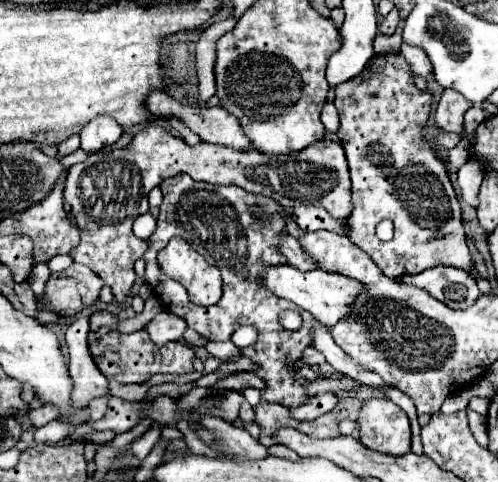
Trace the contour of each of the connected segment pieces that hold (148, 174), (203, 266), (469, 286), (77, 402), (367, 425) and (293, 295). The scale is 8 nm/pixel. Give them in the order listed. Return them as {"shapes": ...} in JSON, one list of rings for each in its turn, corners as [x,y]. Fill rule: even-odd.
{"shapes":[[[[150,124],[140,130],[128,146],[108,154],[90,154],[84,162],[70,166],[64,184],[64,202],[72,206],[72,216],[82,230],[80,244],[70,256],[74,262],[92,268],[112,288],[118,302],[128,296],[136,280],[134,262],[148,250],[148,242],[134,236],[132,222],[148,212],[148,192],[180,172],[212,184],[236,184],[248,192],[268,196],[288,210],[298,204],[320,204],[332,218],[344,220],[352,208],[344,148],[334,140],[314,142],[302,152],[268,156],[256,150],[238,152],[208,142],[188,146],[162,126]]],[[[172,238],[160,252],[158,252],[158,264],[164,270],[164,274],[168,274],[170,278],[176,278],[176,282],[180,282],[186,290],[188,296],[194,304],[204,304],[210,306],[214,302],[220,300],[222,294],[222,278],[220,278],[220,270],[212,264],[208,264],[200,254],[196,254],[196,250],[182,238]]],[[[434,266],[420,274],[404,276],[402,280],[424,288],[436,300],[444,302],[448,308],[454,310],[466,310],[480,298],[476,280],[468,272],[462,272],[452,266]]],[[[88,318],[74,320],[74,324],[70,324],[66,330],[68,366],[70,376],[74,380],[72,406],[88,406],[92,398],[108,394],[108,380],[98,370],[88,346],[88,332],[90,332]]],[[[386,398],[362,402],[358,418],[360,442],[384,454],[400,456],[410,450],[410,424],[406,412]]],[[[278,264],[278,266],[268,266],[264,270],[264,276],[258,280],[266,290],[270,290],[272,294],[276,294],[278,298],[290,300],[294,302],[298,308],[310,312],[316,320],[324,322],[326,326],[334,326],[340,318],[344,318],[350,312],[350,304],[352,300],[360,294],[362,286],[360,282],[348,278],[348,276],[340,276],[334,272],[324,272],[324,270],[308,270],[302,272],[290,264]]]]}

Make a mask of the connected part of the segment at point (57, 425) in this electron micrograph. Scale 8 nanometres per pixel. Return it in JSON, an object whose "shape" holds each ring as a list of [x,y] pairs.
{"shape":[[[48,422],[46,426],[40,426],[34,430],[36,442],[60,442],[68,438],[74,432],[74,426],[68,426],[68,422]]]}

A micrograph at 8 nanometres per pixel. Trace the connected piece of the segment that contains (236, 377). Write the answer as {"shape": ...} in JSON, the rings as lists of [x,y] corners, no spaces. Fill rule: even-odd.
{"shape":[[[238,372],[218,380],[215,389],[241,390],[244,387],[254,387],[261,392],[267,389],[266,383],[252,372]]]}

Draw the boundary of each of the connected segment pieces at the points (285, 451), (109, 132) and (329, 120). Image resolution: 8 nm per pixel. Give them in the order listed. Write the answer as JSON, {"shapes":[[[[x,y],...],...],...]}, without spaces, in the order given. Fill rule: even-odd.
{"shapes":[[[[276,444],[276,445],[270,446],[268,448],[268,453],[270,455],[286,458],[292,461],[300,460],[300,457],[294,451],[290,450],[289,448],[287,448],[282,444]]],[[[98,114],[80,132],[82,150],[94,152],[94,150],[100,150],[100,148],[104,148],[108,144],[116,144],[120,140],[122,132],[124,132],[122,126],[112,116]]],[[[328,102],[322,110],[322,124],[326,126],[326,132],[336,134],[336,130],[338,130],[338,112],[336,112],[332,102]]]]}

